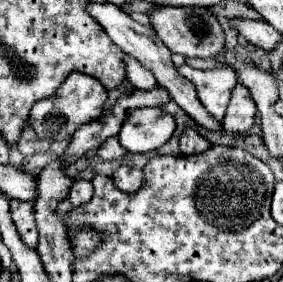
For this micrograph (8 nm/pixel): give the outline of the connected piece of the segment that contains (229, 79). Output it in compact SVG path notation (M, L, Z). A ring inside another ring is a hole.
M184 64L178 68L178 72L184 78L192 80L198 92L198 100L208 110L208 114L216 120L222 120L226 114L230 92L238 82L234 68L222 66L216 70L194 70L192 66Z

